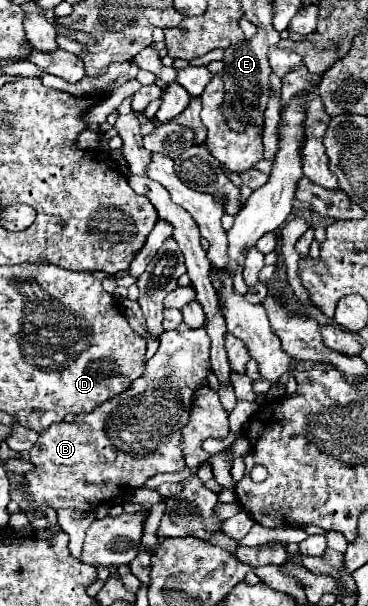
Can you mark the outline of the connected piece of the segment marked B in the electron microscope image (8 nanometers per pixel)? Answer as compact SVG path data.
M183 323L179 325L179 329L165 331L161 335L157 353L147 361L145 373L135 379L129 389L97 405L91 413L77 415L73 423L61 421L39 433L35 447L29 451L31 463L35 467L23 477L27 483L27 493L31 493L39 509L51 505L53 509L69 507L87 513L89 507L116 499L131 489L143 487L145 481L157 473L179 471L179 463L183 463L181 427L185 427L189 421L193 405L191 399L195 391L201 389L207 383L207 377L213 373L209 351L211 339L205 331L205 325L201 325L199 329L191 329Z

